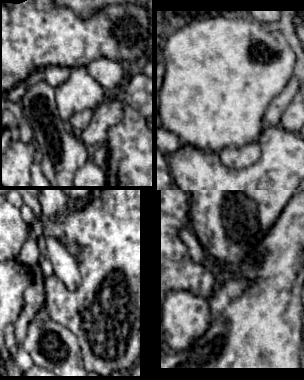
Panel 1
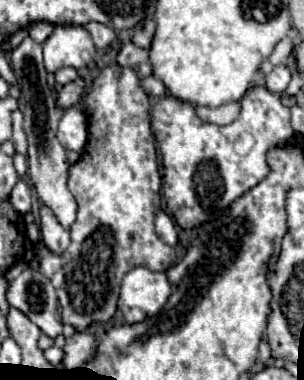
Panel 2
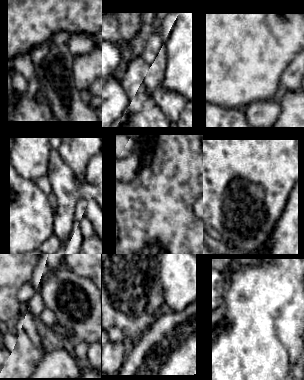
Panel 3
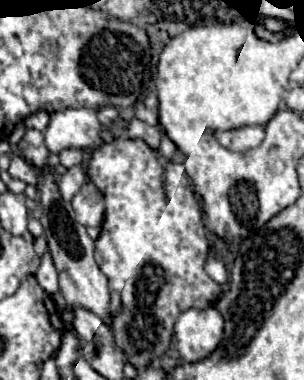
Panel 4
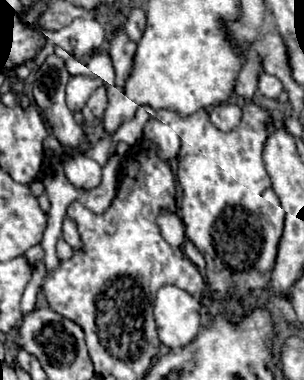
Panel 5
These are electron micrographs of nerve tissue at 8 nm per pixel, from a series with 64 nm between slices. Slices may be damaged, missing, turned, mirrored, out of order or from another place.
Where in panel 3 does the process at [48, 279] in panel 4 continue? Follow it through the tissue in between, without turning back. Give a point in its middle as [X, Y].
[51, 246]

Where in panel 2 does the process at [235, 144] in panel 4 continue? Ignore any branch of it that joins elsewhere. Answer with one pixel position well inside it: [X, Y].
[228, 113]

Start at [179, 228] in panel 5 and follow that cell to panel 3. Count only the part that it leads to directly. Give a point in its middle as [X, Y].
[202, 209]

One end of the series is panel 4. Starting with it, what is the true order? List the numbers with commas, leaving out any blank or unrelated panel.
4, 2, 1, 3, 5

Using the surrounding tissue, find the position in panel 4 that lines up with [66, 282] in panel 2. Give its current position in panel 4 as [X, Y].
[120, 329]

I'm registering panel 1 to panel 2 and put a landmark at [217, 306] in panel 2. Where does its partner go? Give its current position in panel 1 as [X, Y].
[259, 328]

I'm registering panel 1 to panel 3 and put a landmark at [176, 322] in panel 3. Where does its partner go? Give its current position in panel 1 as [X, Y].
[180, 360]

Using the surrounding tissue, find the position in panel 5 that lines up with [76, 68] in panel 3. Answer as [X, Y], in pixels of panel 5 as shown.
[68, 88]

